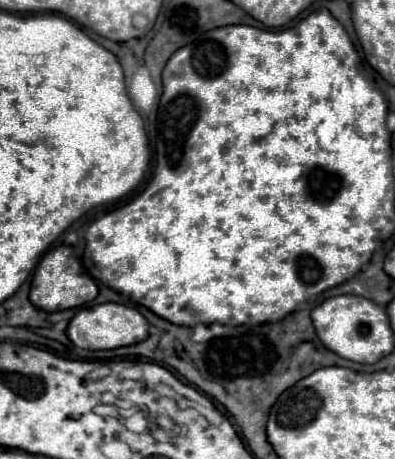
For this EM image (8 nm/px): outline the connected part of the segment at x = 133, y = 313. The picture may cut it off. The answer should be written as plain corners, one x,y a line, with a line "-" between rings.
101,303
95,307
87,307
81,309
69,323
67,327
67,335
69,339
81,347
81,349
91,349
91,351
99,351
99,349
117,349
117,347
125,347
125,345
133,345
133,343
141,343
143,339
147,339
149,331
149,323
147,319
133,307
121,305
121,303

